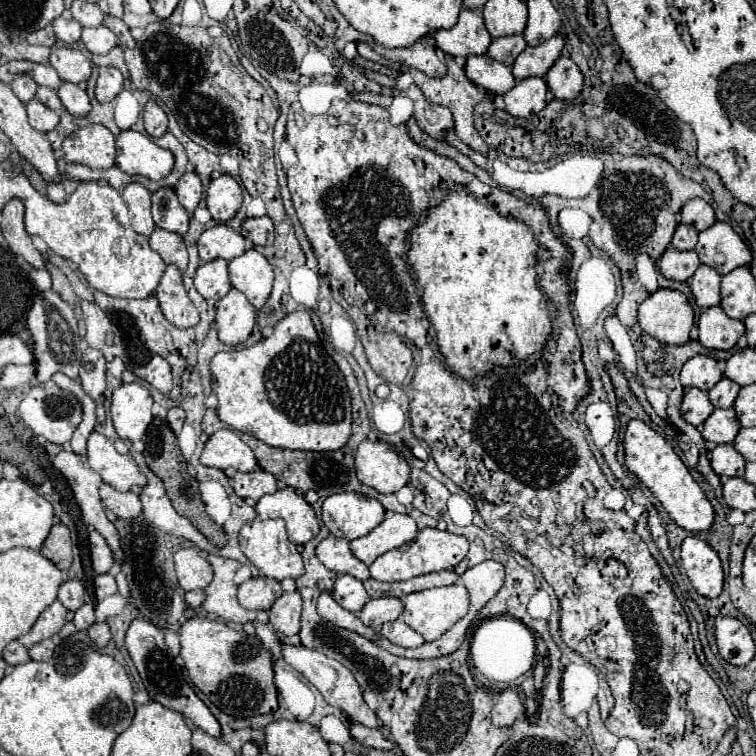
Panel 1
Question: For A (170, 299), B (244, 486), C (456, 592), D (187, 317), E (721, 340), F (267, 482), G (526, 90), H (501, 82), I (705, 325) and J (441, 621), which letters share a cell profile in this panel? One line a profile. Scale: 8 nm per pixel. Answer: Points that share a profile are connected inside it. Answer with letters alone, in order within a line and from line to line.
A D
B F
C J
E I
G
H

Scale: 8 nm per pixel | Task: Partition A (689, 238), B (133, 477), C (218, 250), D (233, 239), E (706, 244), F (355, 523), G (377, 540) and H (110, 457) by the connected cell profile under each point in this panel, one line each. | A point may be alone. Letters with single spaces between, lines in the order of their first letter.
A
B H
C D
E
F
G

